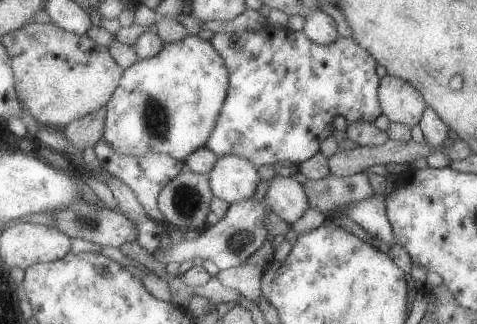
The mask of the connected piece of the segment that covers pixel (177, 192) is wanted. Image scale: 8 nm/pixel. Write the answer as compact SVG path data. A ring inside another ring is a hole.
M182 168L179 174L162 186L157 195L157 208L168 228L182 231L205 228L212 195L208 176Z

